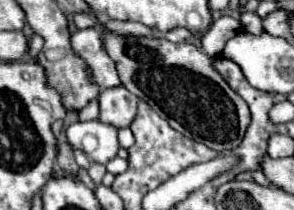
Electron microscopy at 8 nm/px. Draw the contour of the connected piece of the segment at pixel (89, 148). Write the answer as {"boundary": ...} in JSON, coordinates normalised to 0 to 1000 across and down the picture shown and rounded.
{"boundary":[[[265,576],[224,614],[231,681],[279,710],[313,767],[367,776],[401,738],[401,614],[347,576]]]}

